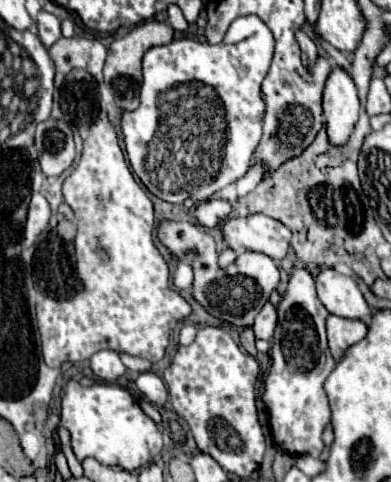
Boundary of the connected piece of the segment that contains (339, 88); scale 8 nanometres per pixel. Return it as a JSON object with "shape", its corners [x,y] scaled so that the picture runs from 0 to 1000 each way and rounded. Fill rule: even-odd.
{"shape":[[[854,139],[834,168],[824,222],[839,297],[854,305],[880,305],[916,251],[921,210],[900,160],[870,139]]]}

